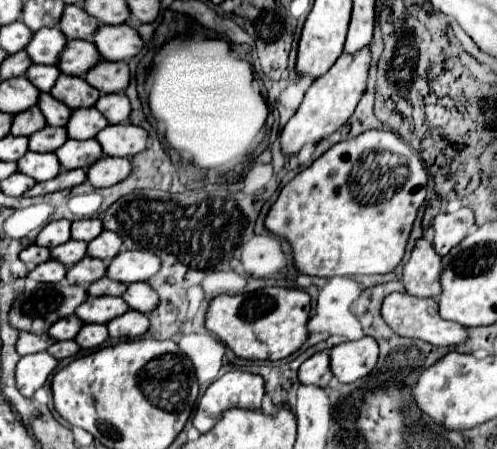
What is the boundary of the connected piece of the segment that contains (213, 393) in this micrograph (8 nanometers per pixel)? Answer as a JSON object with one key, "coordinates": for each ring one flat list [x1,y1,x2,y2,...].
{"coordinates":[[231,371,213,381,199,401,193,425,199,433,207,433,227,409,261,409,265,395,263,377,247,371]]}

